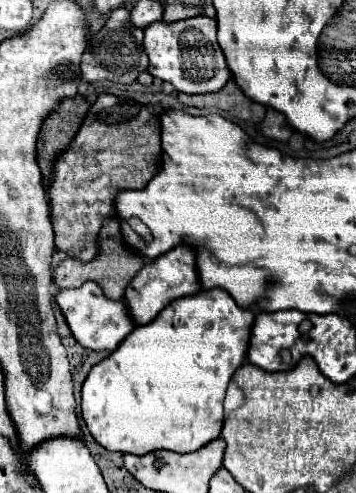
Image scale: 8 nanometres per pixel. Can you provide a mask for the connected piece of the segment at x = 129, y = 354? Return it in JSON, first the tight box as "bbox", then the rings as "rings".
{"bbox":[82,290,254,454],"rings":[[[200,290],[194,296],[174,300],[156,320],[136,326],[128,338],[102,362],[98,362],[82,386],[82,418],[94,440],[112,452],[148,454],[154,450],[196,452],[222,432],[222,402],[234,372],[248,354],[254,312],[242,310],[226,290]]]}

